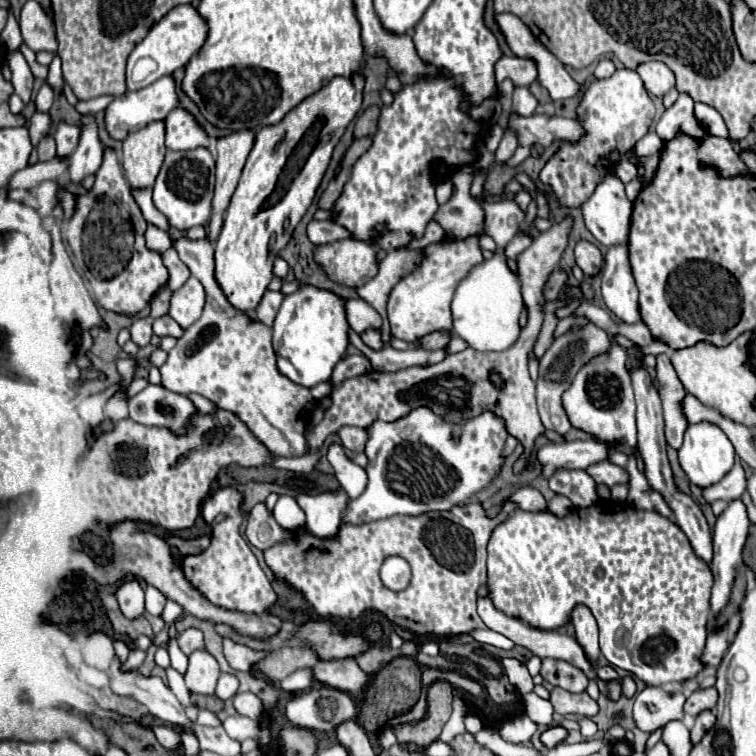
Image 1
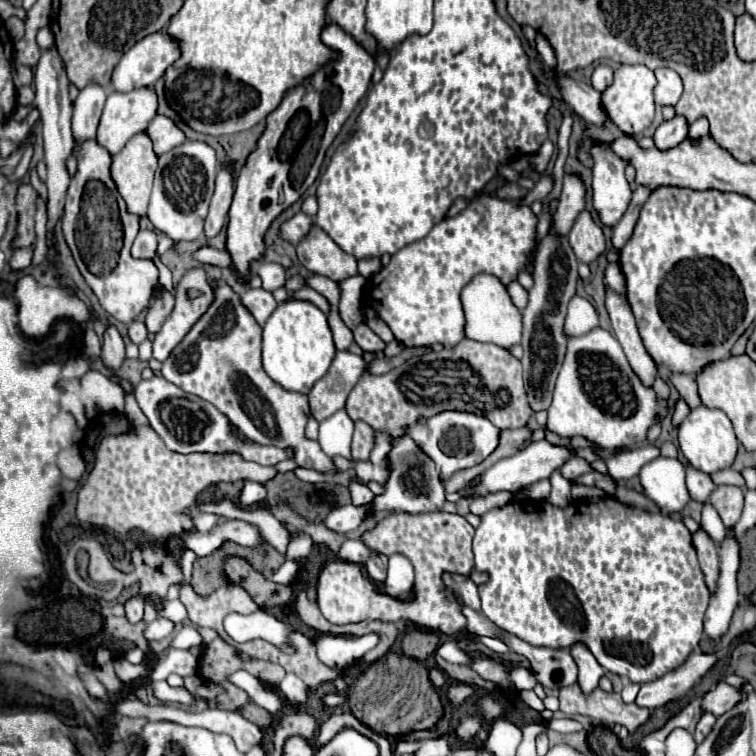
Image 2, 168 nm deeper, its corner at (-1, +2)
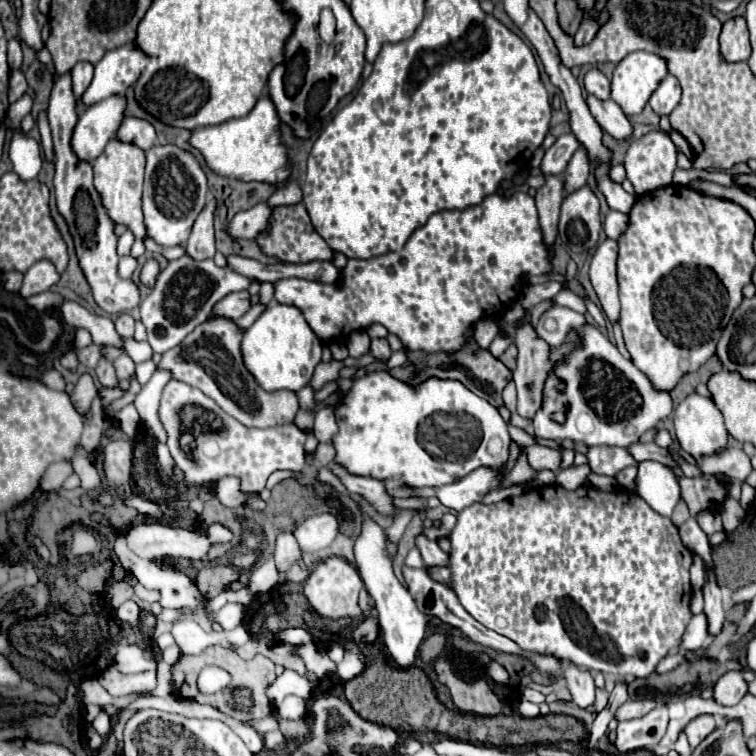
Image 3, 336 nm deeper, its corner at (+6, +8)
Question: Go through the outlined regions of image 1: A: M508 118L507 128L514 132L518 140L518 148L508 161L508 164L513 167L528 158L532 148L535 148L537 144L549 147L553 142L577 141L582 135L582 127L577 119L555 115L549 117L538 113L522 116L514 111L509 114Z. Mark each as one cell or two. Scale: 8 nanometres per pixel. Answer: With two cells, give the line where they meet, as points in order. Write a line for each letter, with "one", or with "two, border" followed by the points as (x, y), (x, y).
A: one

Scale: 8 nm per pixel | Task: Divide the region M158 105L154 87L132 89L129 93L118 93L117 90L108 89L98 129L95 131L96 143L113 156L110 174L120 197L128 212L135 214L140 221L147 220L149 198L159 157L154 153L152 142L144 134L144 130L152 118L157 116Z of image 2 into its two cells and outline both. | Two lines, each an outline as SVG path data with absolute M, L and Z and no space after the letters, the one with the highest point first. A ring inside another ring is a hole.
M154 87L132 89L129 93L118 93L117 90L108 89L98 129L95 131L96 143L114 157L132 136L146 130L148 123L157 116L158 105Z
M140 132L132 136L122 147L122 150L111 158L110 174L112 180L128 212L135 214L135 217L138 217L140 221L147 220L147 209L151 190L153 190L153 178L155 178L158 157L154 153L150 138L144 132Z

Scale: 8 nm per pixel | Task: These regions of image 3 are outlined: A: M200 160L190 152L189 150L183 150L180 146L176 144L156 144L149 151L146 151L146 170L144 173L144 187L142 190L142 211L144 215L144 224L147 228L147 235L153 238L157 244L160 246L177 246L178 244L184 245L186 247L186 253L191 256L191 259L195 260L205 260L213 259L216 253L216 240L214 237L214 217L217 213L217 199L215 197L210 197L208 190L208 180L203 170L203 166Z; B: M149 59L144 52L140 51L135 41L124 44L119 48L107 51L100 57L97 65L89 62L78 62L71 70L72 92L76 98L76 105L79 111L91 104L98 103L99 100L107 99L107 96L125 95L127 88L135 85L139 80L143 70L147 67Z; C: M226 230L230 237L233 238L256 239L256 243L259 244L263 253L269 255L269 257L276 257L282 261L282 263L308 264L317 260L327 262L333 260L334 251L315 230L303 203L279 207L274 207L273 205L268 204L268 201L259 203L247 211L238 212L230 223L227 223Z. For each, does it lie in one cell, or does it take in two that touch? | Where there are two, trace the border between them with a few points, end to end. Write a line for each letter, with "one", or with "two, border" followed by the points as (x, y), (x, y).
A: two, border (209, 196), (192, 223), (185, 245)
B: two, border (94, 65), (90, 83), (80, 97), (80, 101), (84, 106)
C: two, border (274, 207), (268, 217), (267, 226), (255, 238)

